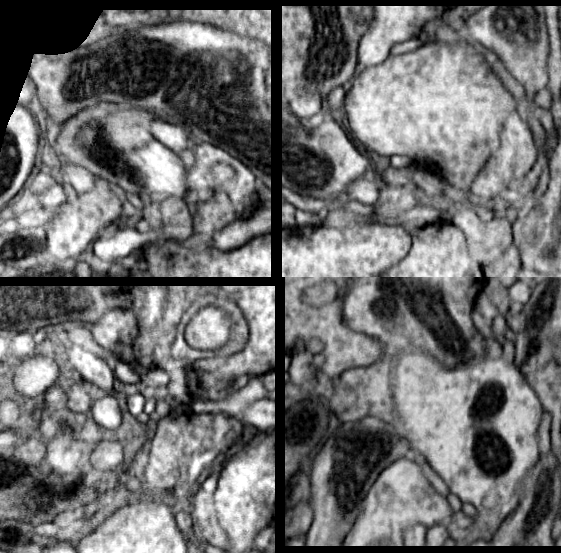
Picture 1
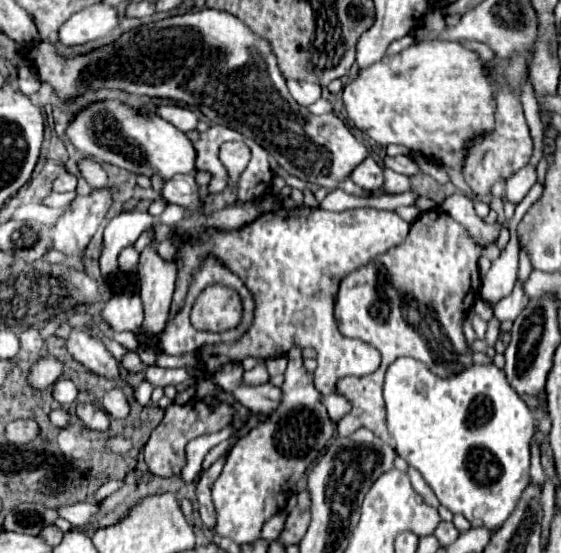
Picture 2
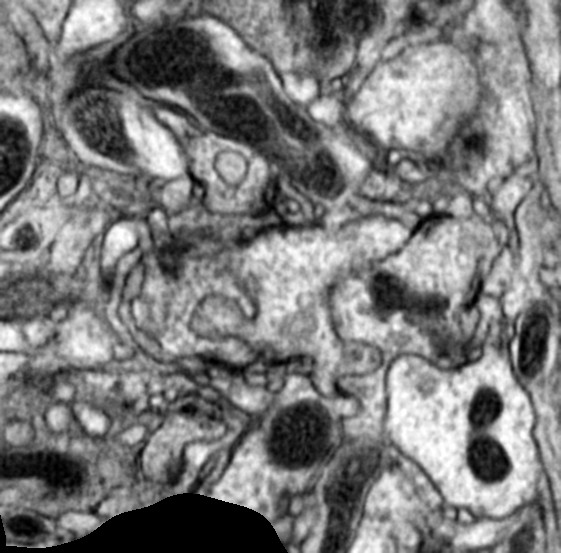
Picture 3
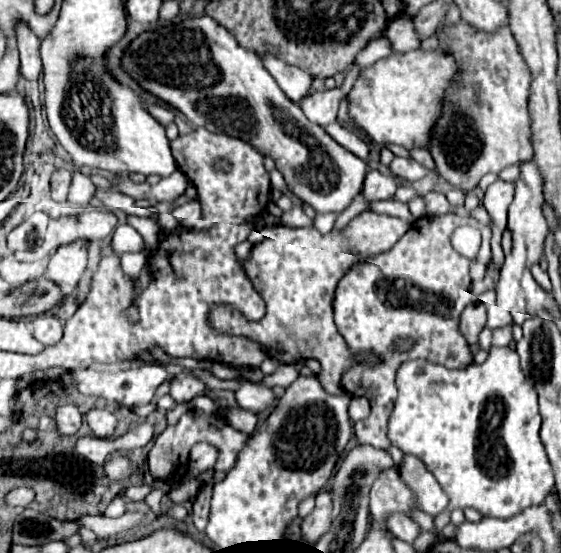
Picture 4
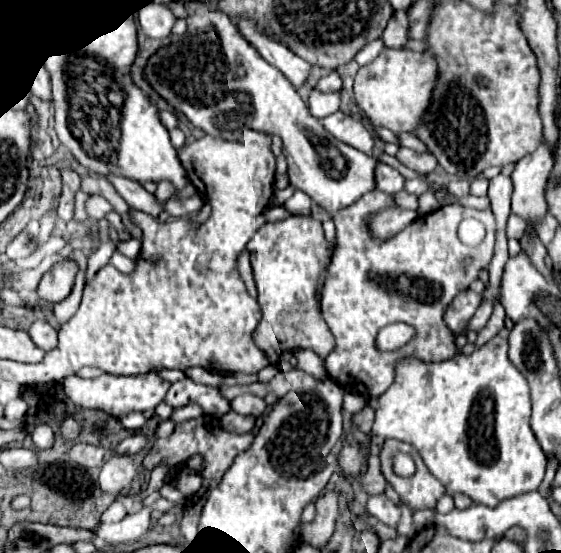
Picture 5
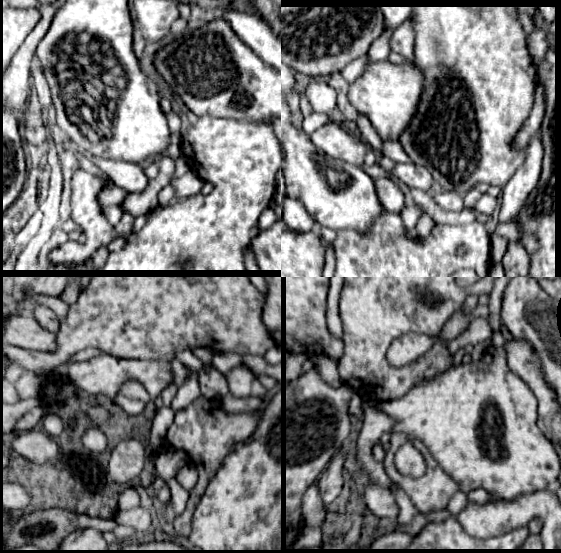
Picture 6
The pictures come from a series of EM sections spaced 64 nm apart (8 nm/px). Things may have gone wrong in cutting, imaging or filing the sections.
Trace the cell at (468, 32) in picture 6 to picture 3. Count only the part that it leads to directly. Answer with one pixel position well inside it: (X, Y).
(492, 146)

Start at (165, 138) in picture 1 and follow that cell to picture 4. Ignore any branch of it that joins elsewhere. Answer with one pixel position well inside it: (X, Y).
(163, 115)

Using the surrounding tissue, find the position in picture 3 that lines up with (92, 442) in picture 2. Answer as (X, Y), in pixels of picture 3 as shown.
(87, 445)

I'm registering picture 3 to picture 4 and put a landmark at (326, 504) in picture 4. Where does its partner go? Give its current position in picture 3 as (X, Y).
(319, 503)

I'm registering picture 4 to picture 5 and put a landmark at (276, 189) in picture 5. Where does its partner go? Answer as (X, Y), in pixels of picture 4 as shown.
(272, 197)

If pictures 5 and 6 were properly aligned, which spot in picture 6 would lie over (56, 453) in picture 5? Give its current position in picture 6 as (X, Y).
(66, 438)

